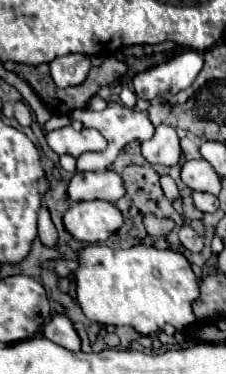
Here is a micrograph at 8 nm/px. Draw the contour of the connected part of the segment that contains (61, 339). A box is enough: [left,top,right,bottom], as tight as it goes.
[43,313,81,351]

